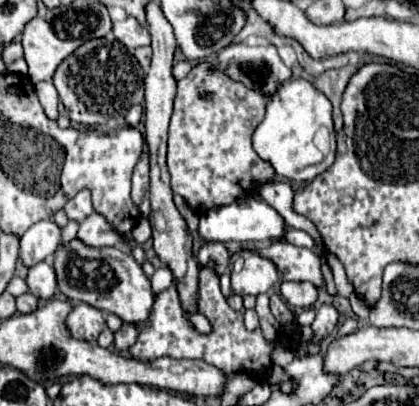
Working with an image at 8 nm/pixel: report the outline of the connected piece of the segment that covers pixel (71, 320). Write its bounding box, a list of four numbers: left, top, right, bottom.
[66,303,106,343]

